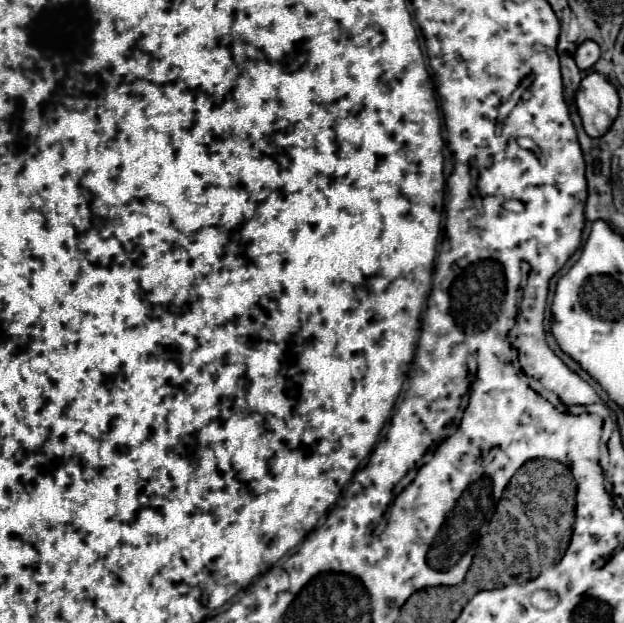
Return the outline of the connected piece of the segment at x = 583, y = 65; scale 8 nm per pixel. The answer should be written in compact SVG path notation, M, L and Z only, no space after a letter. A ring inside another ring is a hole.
M590 39L584 41L584 43L580 43L578 49L576 49L576 55L574 55L576 65L578 65L582 71L592 69L594 63L598 61L598 57L600 57L600 47L598 47L598 43L594 43L594 41L590 41Z

